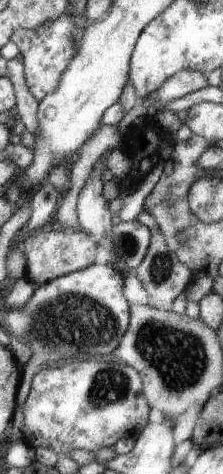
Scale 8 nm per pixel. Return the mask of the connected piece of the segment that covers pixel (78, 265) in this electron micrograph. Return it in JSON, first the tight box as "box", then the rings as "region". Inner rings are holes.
{"box":[21,229,97,285],"region":[[[35,229],[30,237],[22,242],[21,250],[27,257],[27,274],[25,277],[37,285],[51,282],[56,277],[85,269],[95,264],[95,253],[97,253],[96,242],[92,236],[83,230],[71,232],[59,229],[59,231],[42,231]]]}

